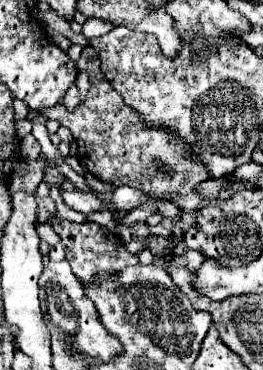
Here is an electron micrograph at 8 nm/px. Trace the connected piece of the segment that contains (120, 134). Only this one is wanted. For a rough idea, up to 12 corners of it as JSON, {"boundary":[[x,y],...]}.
{"boundary":[[105,79],[41,115],[73,133],[83,167],[113,187],[193,195],[207,167],[177,167],[171,131],[147,127]]}

